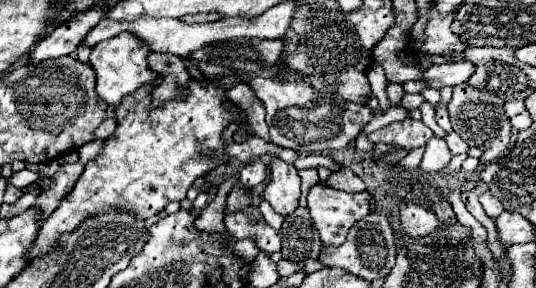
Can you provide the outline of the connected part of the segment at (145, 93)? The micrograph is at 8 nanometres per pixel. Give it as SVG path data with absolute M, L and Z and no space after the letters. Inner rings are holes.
M192 80L188 100L170 100L160 108L150 106L150 90L152 84L142 86L120 102L116 108L116 132L106 140L100 156L84 166L74 190L44 222L28 252L28 260L54 248L60 234L72 232L86 216L94 216L106 206L132 210L138 218L152 218L168 202L184 200L198 176L206 176L226 160L222 154L222 132L232 122L238 122L238 118L222 106L226 98L224 88L214 84L206 88L198 80Z

